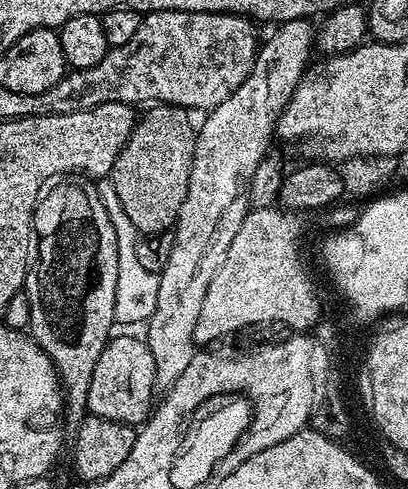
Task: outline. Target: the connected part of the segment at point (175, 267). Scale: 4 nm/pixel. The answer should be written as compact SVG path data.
M305 18L280 22L268 38L262 39L259 51L255 53L255 63L249 76L229 96L229 100L221 100L217 108L213 108L206 115L207 118L197 126L195 135L195 151L193 152L193 168L189 172L189 188L185 192L185 204L181 204L179 219L175 221L173 231L172 252L168 263L165 264L159 275L157 288L157 308L153 308L153 316L145 323L145 341L149 352L153 352L155 365L155 384L160 391L166 392L171 385L189 368L189 360L197 353L195 329L197 328L197 315L201 313L201 304L205 300L205 292L209 292L209 280L217 276L217 268L221 268L221 260L225 260L225 252L229 252L229 244L233 244L233 236L237 236L237 228L245 220L249 209L249 191L253 172L257 172L257 164L268 157L271 146L271 137L277 134L279 117L289 104L297 84L307 71L312 61L315 44L316 27Z

